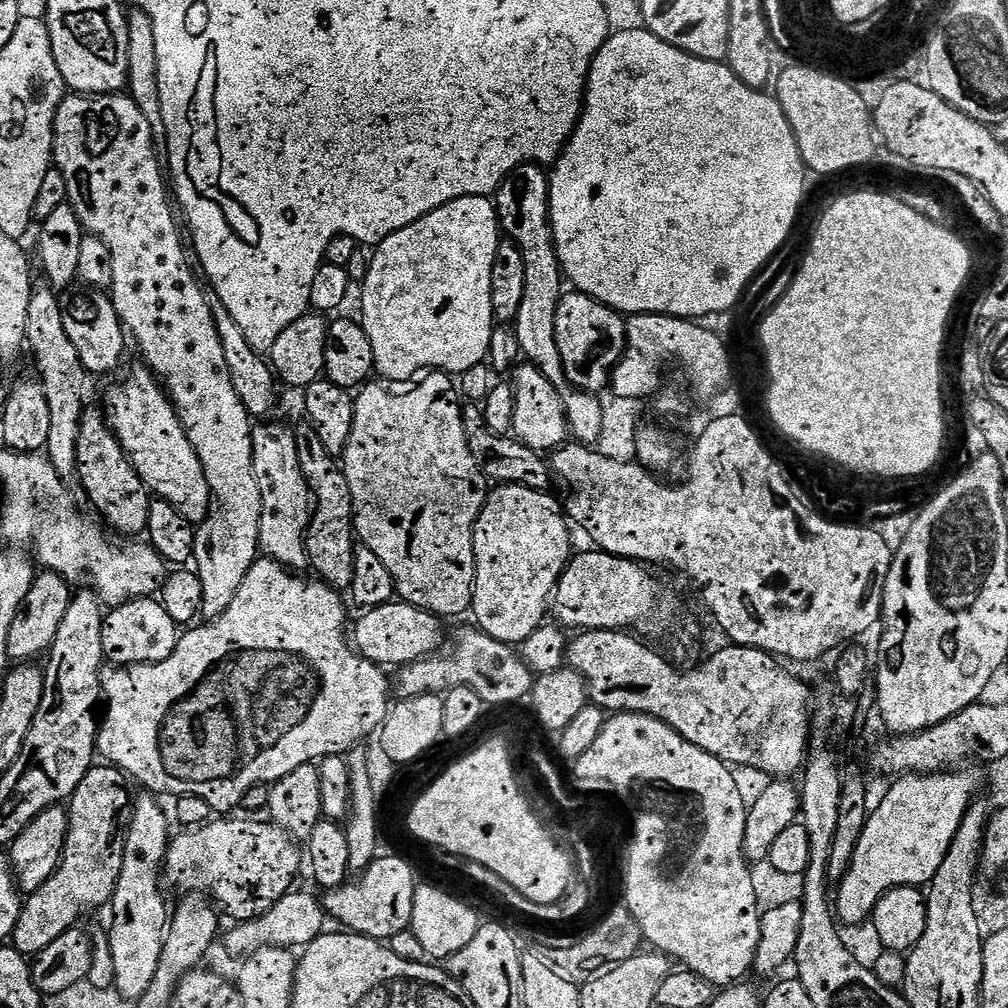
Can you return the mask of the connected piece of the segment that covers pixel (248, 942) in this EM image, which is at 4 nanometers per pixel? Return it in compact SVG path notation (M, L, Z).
M293 890L286 893L269 912L262 914L257 920L245 920L232 926L236 928L230 929L228 933L225 931L222 944L224 940L225 950L232 956L240 956L239 958L247 958L257 948L262 947L303 950L324 935L326 931L324 919L326 920L324 905L317 897L315 900L308 892Z

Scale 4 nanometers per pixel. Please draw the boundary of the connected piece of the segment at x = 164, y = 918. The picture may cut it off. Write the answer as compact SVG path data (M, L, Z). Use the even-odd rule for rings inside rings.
M140 795L135 797L132 806L132 820L124 839L122 870L118 874L116 893L110 901L112 928L107 929L110 954L114 958L114 987L122 998L133 1002L146 994L150 982L154 982L154 974L158 974L158 962L170 924L170 908L164 905L164 896L160 893L164 859L170 843L170 816L164 813L155 795Z

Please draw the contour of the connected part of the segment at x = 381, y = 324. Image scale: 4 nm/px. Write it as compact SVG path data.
M467 196L446 202L446 206L418 218L418 222L410 222L410 226L375 245L373 252L376 253L368 264L364 289L360 292L359 319L374 350L375 371L381 372L385 381L408 380L415 372L425 370L462 374L470 370L470 366L489 359L494 327L490 274L501 239L495 203L486 196Z

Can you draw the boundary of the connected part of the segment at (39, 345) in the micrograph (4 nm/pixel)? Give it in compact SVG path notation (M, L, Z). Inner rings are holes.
M50 286L35 287L32 291L27 318L27 340L30 352L34 352L37 366L40 368L39 379L46 392L50 409L50 433L45 453L64 482L72 484L79 477L77 466L78 433L81 418L88 402L96 394L97 379L85 370L78 356L78 350L66 335L62 323L59 295ZM88 399L88 401L86 401Z

